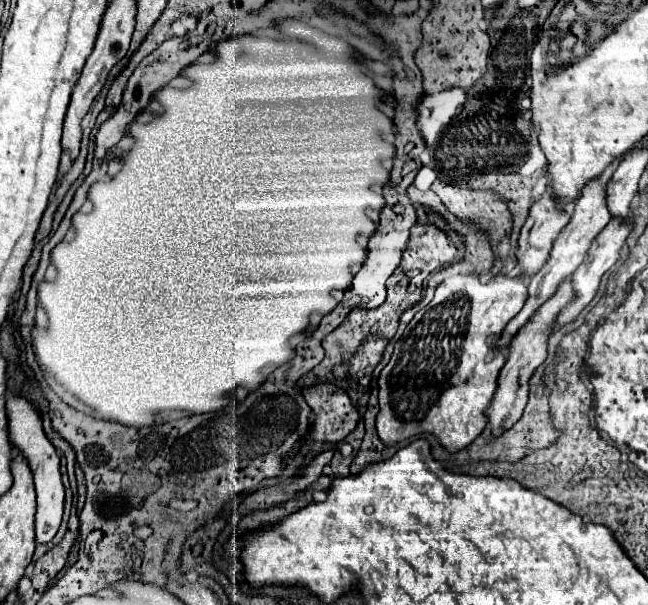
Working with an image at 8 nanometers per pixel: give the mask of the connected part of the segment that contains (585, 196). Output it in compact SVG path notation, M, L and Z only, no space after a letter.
M595 178L591 182L587 182L587 186L581 190L581 198L575 200L575 208L573 208L573 216L569 220L569 224L561 230L561 234L555 238L553 242L553 248L551 248L551 254L549 254L549 260L547 264L529 280L529 288L531 288L531 294L525 302L525 306L521 308L521 312L505 326L501 338L499 338L499 348L503 348L507 352L507 346L511 342L511 338L515 336L515 332L527 322L527 318L547 300L555 294L557 286L567 278L571 276L579 264L585 260L587 256L587 250L593 242L593 238L599 234L599 230L603 230L603 226L607 226L607 222L611 220L611 212L607 210L607 184L601 184L601 178Z

